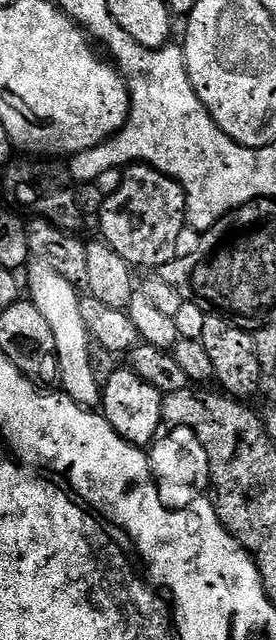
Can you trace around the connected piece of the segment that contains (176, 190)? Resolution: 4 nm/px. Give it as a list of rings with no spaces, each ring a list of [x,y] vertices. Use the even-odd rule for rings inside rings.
[[[130,165],[122,176],[120,187],[106,196],[99,214],[100,221],[100,236],[127,259],[129,266],[149,269],[145,271],[160,270],[177,256],[175,243],[179,231],[187,228],[185,192],[177,181],[149,165]]]

